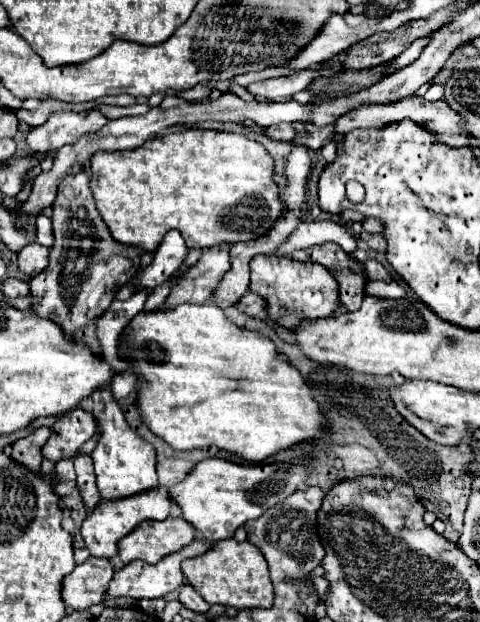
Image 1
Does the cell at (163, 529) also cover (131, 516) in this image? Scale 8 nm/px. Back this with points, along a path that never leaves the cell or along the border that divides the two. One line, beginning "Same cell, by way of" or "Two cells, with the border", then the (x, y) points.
Two cells, with the border (117, 554), (118, 542), (124, 536), (133, 532), (134, 528), (138, 527), (138, 524), (141, 524), (144, 520), (165, 520), (170, 515)

